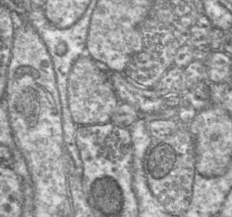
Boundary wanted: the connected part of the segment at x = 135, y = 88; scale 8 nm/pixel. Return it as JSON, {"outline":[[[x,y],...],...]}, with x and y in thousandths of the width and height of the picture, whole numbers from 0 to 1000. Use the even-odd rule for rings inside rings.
{"outline":[[[487,327],[466,341],[513,465],[565,479],[608,530],[677,525],[716,498],[703,447],[655,406],[582,387],[522,332]]]}

